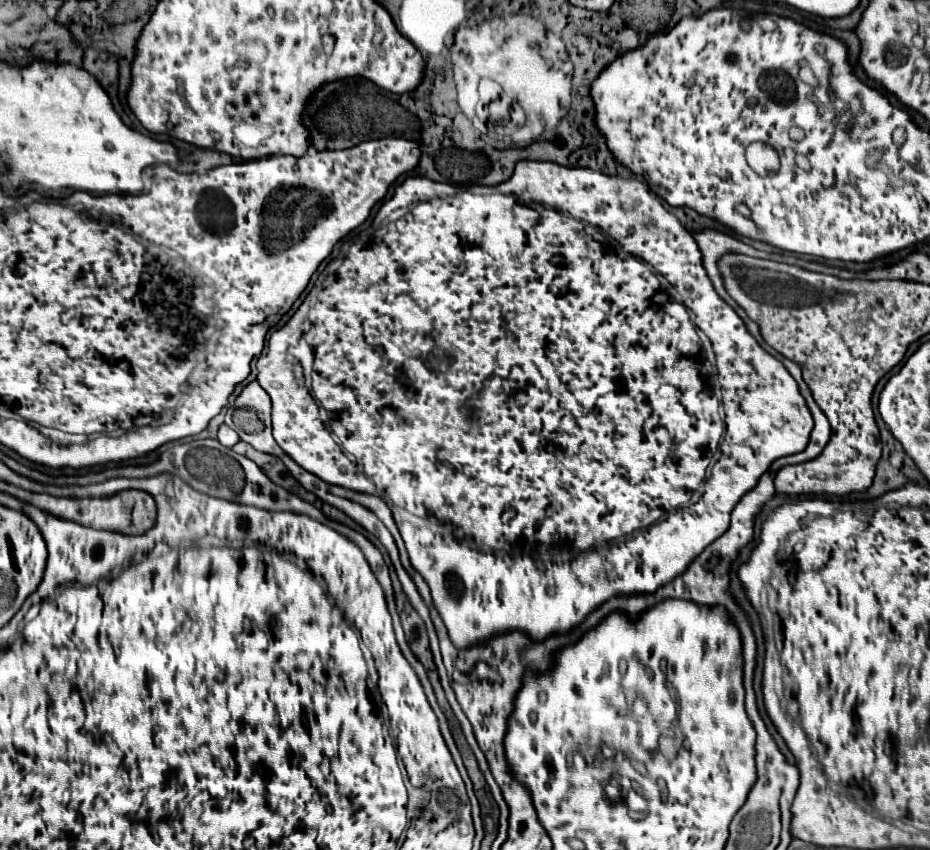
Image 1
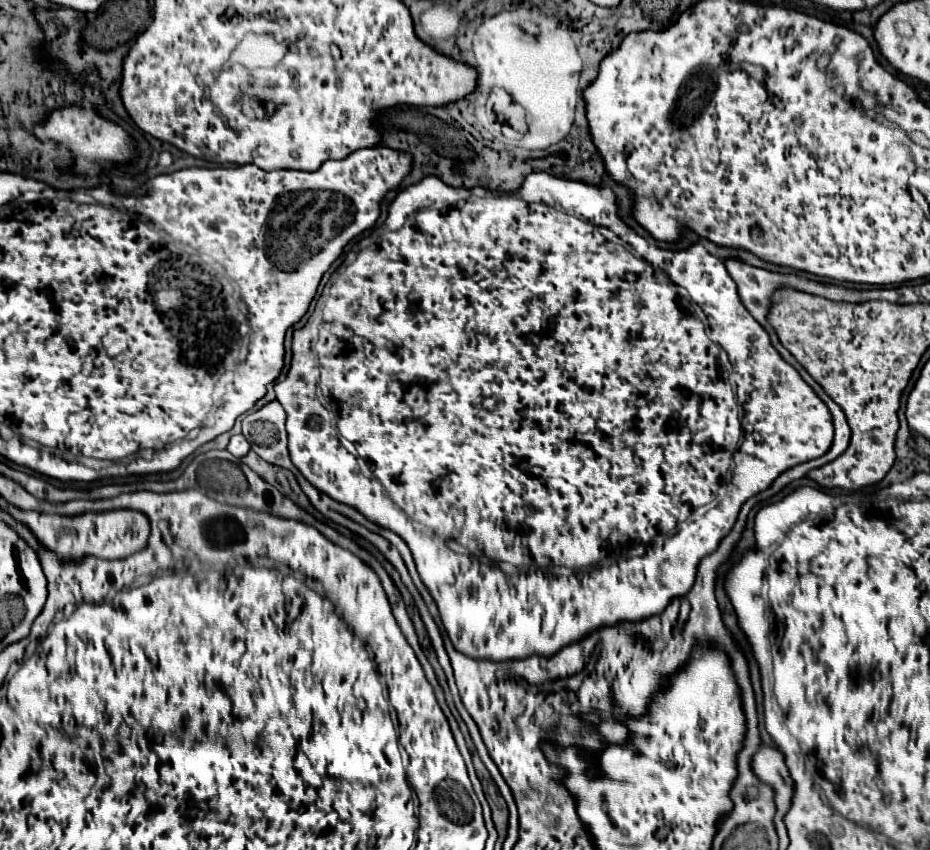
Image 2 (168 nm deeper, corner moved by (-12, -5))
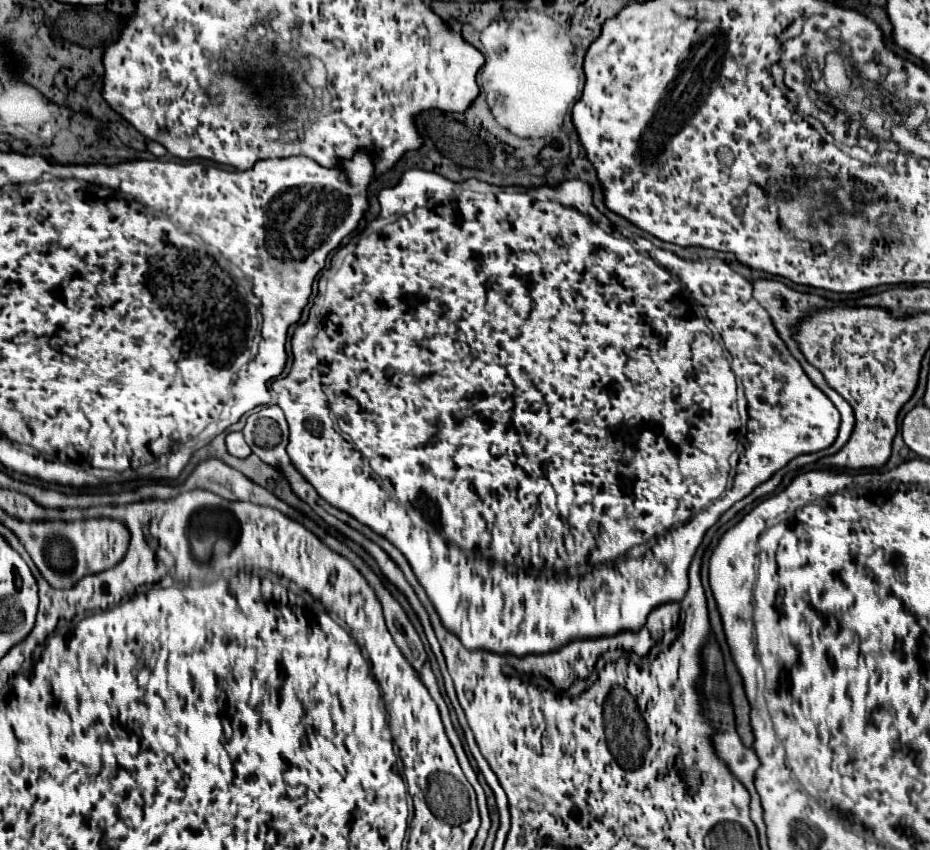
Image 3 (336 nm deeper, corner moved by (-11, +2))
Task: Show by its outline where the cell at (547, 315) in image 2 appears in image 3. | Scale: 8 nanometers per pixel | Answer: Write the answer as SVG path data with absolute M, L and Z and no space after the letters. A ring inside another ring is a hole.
M411 169L411 171L407 171L407 173L405 173L405 175L403 175L403 177L401 177L401 181L399 181L399 185L396 185L396 186L394 186L394 187L389 187L389 188L385 188L385 189L382 189L382 190L381 190L381 191L380 191L380 192L379 192L379 194L378 194L378 201L379 201L379 204L380 204L380 208L381 208L381 210L380 210L380 213L379 213L379 215L378 215L378 216L377 216L377 218L376 218L376 219L374 219L374 220L373 220L373 221L371 221L371 222L370 222L370 223L368 223L368 224L367 224L367 225L366 225L366 227L365 227L365 230L364 230L364 231L363 231L363 232L361 232L361 233L360 233L360 234L361 234L361 235L356 235L356 236L354 236L354 237L352 237L352 238L351 238L351 240L350 240L350 242L349 242L349 243L348 243L348 244L347 244L347 245L345 245L345 246L342 246L342 247L340 247L340 248L339 248L339 249L338 249L338 250L337 250L337 251L336 251L336 253L335 253L335 255L334 255L334 256L333 256L333 258L332 258L332 261L331 261L331 265L330 265L330 267L329 267L329 268L328 268L328 269L326 269L326 270L324 270L324 272L323 272L323 275L322 275L322 276L321 276L321 277L320 277L320 279L319 279L319 283L318 283L318 290L319 290L319 291L318 291L318 294L317 294L317 296L316 296L316 297L315 297L315 300L314 300L314 305L313 305L313 306L312 306L312 308L311 308L311 310L310 310L310 315L309 315L309 317L308 317L308 321L307 321L307 322L306 322L306 323L305 323L305 324L304 324L304 325L301 325L301 326L299 326L299 327L298 327L298 328L297 328L297 329L296 329L296 331L295 331L295 333L294 333L294 335L293 335L293 337L292 337L292 341L291 341L291 345L292 345L292 352L293 352L293 357L294 357L294 359L293 359L293 367L291 367L291 371L289 371L289 375L287 375L287 377L285 377L285 379L275 379L275 383L273 383L273 391L275 391L275 393L277 393L277 405L279 405L279 407L281 407L281 409L283 409L283 413L285 413L285 417L287 417L287 423L289 423L289 431L291 431L291 435L289 435L289 445L287 445L287 453L289 453L289 457L291 457L291 461L293 461L293 465L295 465L295 469L297 469L297 471L299 471L299 473L301 473L301 475L303 475L303 477L305 477L305 479L307 479L307 481L309 481L309 483L311 483L311 485L313 485L313 487L315 487L315 491L317 491L317 493L319 493L319 497L323 497L323 499L325 499L325 501L327 501L327 503L329 503L329 505L333 505L333 507L335 507L335 509L339 509L339 511L345 511L345 513L349 513L349 515L351 515L351 517L355 517L355 519L357 519L357 521L359 521L359 523L363 523L363 525L367 525L367 527L369 527L369 529L373 529L373 531L375 531L375 533L377 533L377 535L381 535L381 537L385 537L385 539L387 539L387 541L389 541L389 543L393 543L393 545L395 545L395 547L397 547L397 549L399 549L399 551L401 551L401 553L403 553L403 555L405 555L405 559L407 559L407 561L409 561L409 565L411 565L411 569L413 569L413 573L415 573L415 577L417 577L417 581L419 581L419 583L421 583L421 585L423 585L423 589L425 589L425 591L427 591L427 595L429 595L429 599L431 599L431 601L433 601L433 605L435 605L435 609L437 609L437 613L439 613L439 617L441 617L441 621L443 621L443 623L445 623L445 627L449 627L449 631L453 631L453 633L455 633L455 635L457 635L457 637L459 637L459 639L461 639L461 643L463 643L463 645L465 645L465 647L467 647L467 649L485 649L485 651L491 651L491 653L501 653L501 655L503 655L503 653L511 653L511 655L517 655L517 657L523 657L523 655L541 655L541 653L551 653L551 651L557 651L557 649L559 649L559 647L563 647L563 645L565 645L565 643L569 643L569 641L575 641L575 639L595 639L595 637L609 637L609 635L615 635L615 633L619 633L619 631L639 631L639 629L641 629L641 627L643 627L643 625L645 625L645 619L647 619L647 615L649 615L649 613L651 613L651 611L653 611L653 609L655 609L655 607L659 607L659 605L665 605L665 603L677 603L677 601L681 601L681 599L683 599L683 597L685 597L685 593L687 593L687 587L689 587L689 579L687 579L687 569L689 569L689 563L691 563L691 559L693 559L693 555L695 555L695 551L697 551L697 547L699 547L699 543L701 543L701 539L703 539L703 535L705 535L705 531L707 531L707 529L709 529L709 527L711 527L711 525L715 525L715 521L717 521L717 519L719 519L719 517L721 517L721 513L723 513L723 511L727 511L727 509L729 509L729 507L733 507L733 505L735 505L735 503L737 503L737 501L741 501L741 499L743 499L743 497L747 497L747 495L749 495L749 493L751 493L751 491L753 491L753 489L755 489L755 487L757 487L757 485L761 485L761 483L765 483L765 481L767 481L767 479L769 479L769 477L773 477L773 475L775 475L775 473L777 473L777 471L779 471L779 469L783 469L783 467L785 467L785 465L787 465L787 463L789 463L789 461L791 461L791 459L793 459L793 457L797 457L797 455L803 455L803 453L815 453L815 451L821 451L821 449L827 449L827 447L829 447L829 445L831 445L831 443L833 443L833 441L835 441L835 439L837 439L837 431L839 431L839 421L841 421L841 417L839 417L839 411L837 411L837 409L835 409L835 405L833 405L833 403L831 403L831 401L829 401L829 399L827 399L827 395L823 395L823 391L821 391L821 389L817 389L817 387L815 387L815 385L813 385L813 383L811 383L811 379L809 379L809 377L807 377L807 375L805 375L805 371L803 371L803 369L801 369L801 365L799 365L799 361L797 361L797 359L795 359L795 357L793 357L793 355L791 355L791 353L789 353L789 349L787 349L787 345L785 345L785 341L783 341L783 339L781 339L781 337L779 337L779 333L777 333L777 331L775 331L775 327L773 327L773 321L771 321L771 317L769 317L769 313L767 313L767 311L765 311L765 309L763 309L763 307L761 307L761 305L759 305L759 303L757 303L757 299L755 299L755 297L753 297L753 285L751 285L751 283L749 283L749 281L747 281L747 279L743 279L743 277L741 277L741 275L739 275L739 273L735 273L735 271L733 271L733 269L731 269L731 267L729 267L729 265L727 265L727 263L723 263L723 261L719 261L719 259L713 259L713 261L683 261L683 259L679 259L679 257L677 257L677 255L673 255L673 253L671 253L671 251L663 251L663 249L659 249L659 247L655 247L655 245L653 245L653 243L652 243L652 242L651 242L651 241L650 241L650 240L649 240L649 239L647 239L647 238L645 238L645 237L642 237L642 236L639 236L639 235L637 235L637 234L635 234L635 233L634 233L634 232L632 232L632 231L631 231L631 230L629 230L629 229L628 229L628 228L617 228L617 227L615 227L615 226L614 226L614 225L613 225L613 224L612 224L612 223L611 223L611 222L610 222L610 221L609 221L609 220L608 220L608 219L607 219L607 217L605 217L605 215L601 215L601 213L599 213L599 211L597 211L597 209L595 209L595 205L593 205L593 199L591 199L591 187L589 187L589 185L587 185L587 183L583 183L583 181L579 181L579 179L573 179L573 181L563 181L563 183L561 183L561 185L559 185L559 187L547 187L547 185L543 185L543 187L534 187L534 188L530 188L530 189L524 189L524 188L522 188L522 187L518 187L518 186L508 186L508 187L497 187L497 186L492 186L492 185L489 185L489 184L487 184L487 183L485 183L485 182L482 182L482 181L479 181L479 180L478 180L478 179L475 179L475 178L471 178L471 179L468 179L468 180L467 180L467 181L464 181L464 182L461 182L461 183L453 183L453 181L449 181L449 179L445 179L445 177L441 177L441 175L437 175L437 173L429 173L429 171L421 171L421 169ZM459 193L460 193L460 194L459 194ZM547 200L549 200L549 201L547 201ZM553 201L557 201L557 203L553 203ZM561 205L565 205L565 207L561 207ZM415 209L417 209L417 211L415 211ZM573 209L577 209L577 211L573 211ZM579 211L581 211L581 213L579 213ZM459 215L460 215L460 217L461 217L461 218L459 218ZM587 215L589 215L589 217L587 217ZM469 217L471 217L471 219L469 219ZM473 217L475 217L475 221L473 221ZM595 219L597 219L597 220L595 220ZM459 221L461 221L461 223L459 223ZM596 221L599 221L599 222L598 222L598 223L595 223L595 222L596 222ZM620 231L621 231L621 232L622 232L622 233L623 233L623 235L624 235L624 236L623 236L623 235L622 235L622 233L621 233L621 232L620 232ZM621 236L622 236L622 237L621 237ZM633 241L635 241L635 245L637 245L637 247L633 247ZM597 243L603 243L603 249L605 249L605 253L607 253L607 251L609 251L609 257L607 257L607 255L605 255L605 257L603 257L603 253L601 253L601 251L599 251L599 249L597 249ZM607 245L609 245L609 247L607 247ZM639 251L641 251L641 253L639 253ZM651 255L653 255L653 259L657 259L657 261L653 261L653 259L651 259ZM659 263L661 263L661 265L659 265ZM663 267L669 267L669 269L671 269L671 271L669 271L669 269L667 269L667 271L665 271L665 269L663 269ZM577 273L579 273L579 277L577 277ZM669 273L673 273L673 275L669 275ZM677 277L679 277L679 279L681 279L681 281L679 281L679 279L677 279ZM575 279L579 279L579 281L575 281ZM683 283L685 283L685 285L683 285ZM687 287L689 287L689 289L687 289ZM705 289L711 289L711 291L713 291L713 293L711 293L711 295L707 295L707 293L705 293ZM689 291L691 291L691 295L689 295ZM693 297L695 297L695 299L693 299ZM698 303L701 303L701 304L698 304ZM702 305L703 305L703 306L702 306ZM706 313L707 313L707 319L709 319L709 321L711 321L711 323L713 323L713 325L715 325L715 327L717 327L717 329L719 329L719 333L721 333L721 337L723 337L723 341L725 341L725 348L724 348L724 344L723 344L723 342L722 342L722 341L721 341L721 339L720 339L720 337L719 337L719 335L718 335L718 336L717 336L717 335L716 335L716 334L714 334L714 333L713 333L713 332L712 332L712 331L711 331L711 329L709 329L709 327L707 327L707 324L706 324ZM312 316L314 316L314 317L312 317ZM316 316L323 316L323 317L316 317ZM320 321L325 321L325 322L320 322ZM715 340L716 340L716 341L715 341ZM601 343L603 343L603 345L601 345ZM726 349L727 349L727 351L729 351L729 353L731 353L731 357L733 357L733 361L731 361L731 360L728 360L728 359L727 359L727 355L725 355L725 350L726 350ZM316 353L317 353L317 355L316 355ZM295 359L297 359L297 361L295 361ZM318 359L319 359L319 360L318 360ZM318 365L319 365L319 369L317 369L317 367L318 367ZM314 369L315 369L315 377L311 377L311 373L312 373L312 371L313 371L313 370L314 370ZM731 369L733 369L733 371L731 371ZM317 371L319 371L319 375L321 375L321 379L319 379L319 377L317 377ZM733 373L734 373L734 375L733 375ZM735 378L736 378L736 384L737 384L737 379L739 379L739 380L741 380L741 383L743 383L743 387L745 387L745 394L744 394L744 395L745 395L745 397L747 397L747 411L749 411L749 421L747 421L747 433L745 433L745 435L743 435L743 433L741 433L741 431L739 431L739 429L741 429L741 421L739 421L739 413L737 413L737 399L735 399ZM323 391L325 391L325 393L323 393ZM395 395L397 395L397 397L395 397ZM341 399L343 399L343 401L341 401ZM335 415L337 415L337 425L335 425L335 419L333 419L333 417L335 417ZM335 427L337 427L337 429L335 429ZM737 433L739 433L739 437L737 437ZM733 459L735 459L735 461L733 461ZM731 465L735 465L735 475L733 475L733 477L731 477ZM727 479L729 479L729 481L727 481ZM731 485L733 485L733 487L731 487ZM637 487L639 487L639 489L637 489ZM641 487L643 487L643 489L641 489ZM677 525L679 525L679 527L677 527ZM651 539L653 539L653 543L649 543L649 541L651 541ZM641 543L649 543L649 545L647 545L647 551L645 551L645 553L643 553L643 555L641 555L641 557L631 557L631 555L627 555L627 557L623 557L623 559L617 559L617 557L621 557L621 555L625 555L625 553L627 553L627 551L629 551L629 549L631 549L631 547L635 547L635 545L641 545ZM611 559L615 559L615 561L611 561ZM607 561L611 561L611 563L607 563ZM591 565L593 565L593 567L591 567ZM541 575L549 575L549 579L545 579L545 581L549 581L549 583L539 583L539 581L541 581ZM605 585L607 585L607 587L605 587Z

